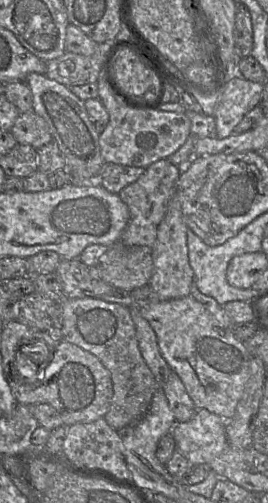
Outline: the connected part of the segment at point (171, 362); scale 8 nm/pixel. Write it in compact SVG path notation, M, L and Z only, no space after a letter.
M190 295L167 301L143 302L140 304L140 313L154 330L163 358L183 382L197 409L206 409L225 421L230 420L250 377L252 357L245 344L236 338L233 330L221 325L203 304Z

